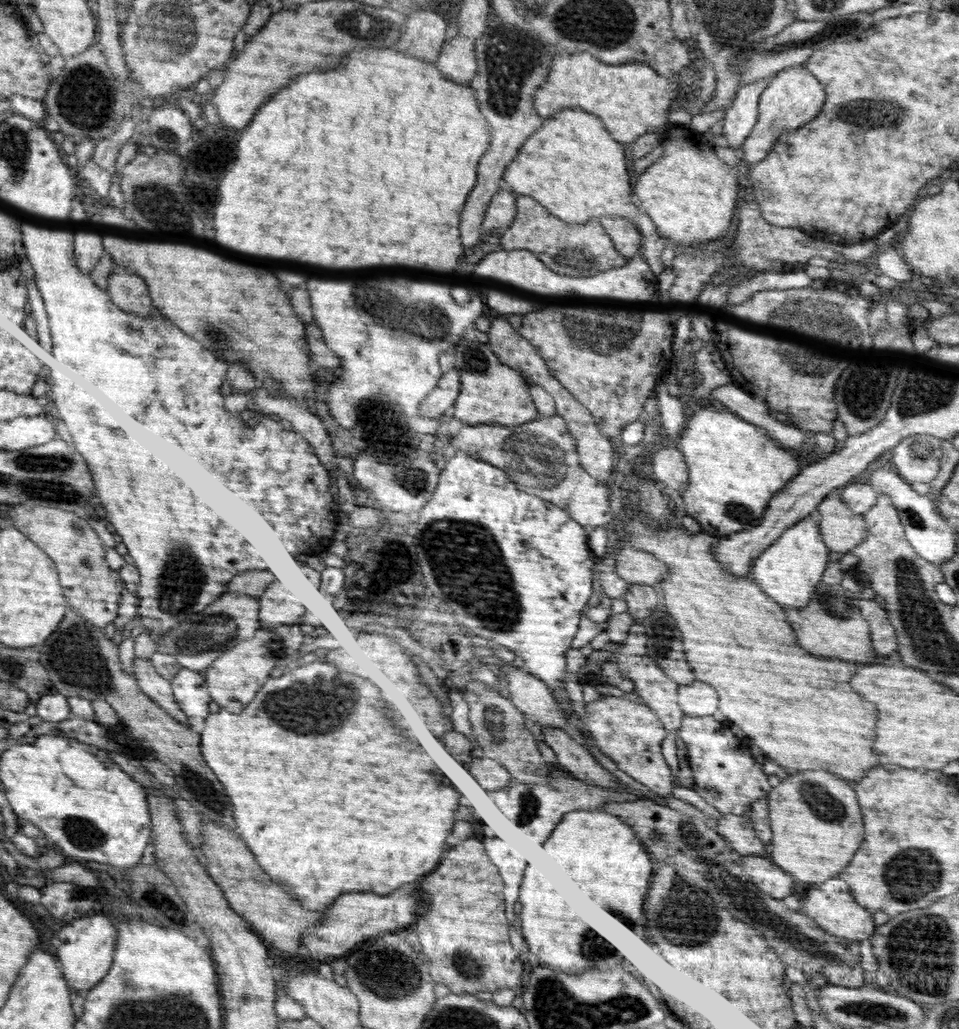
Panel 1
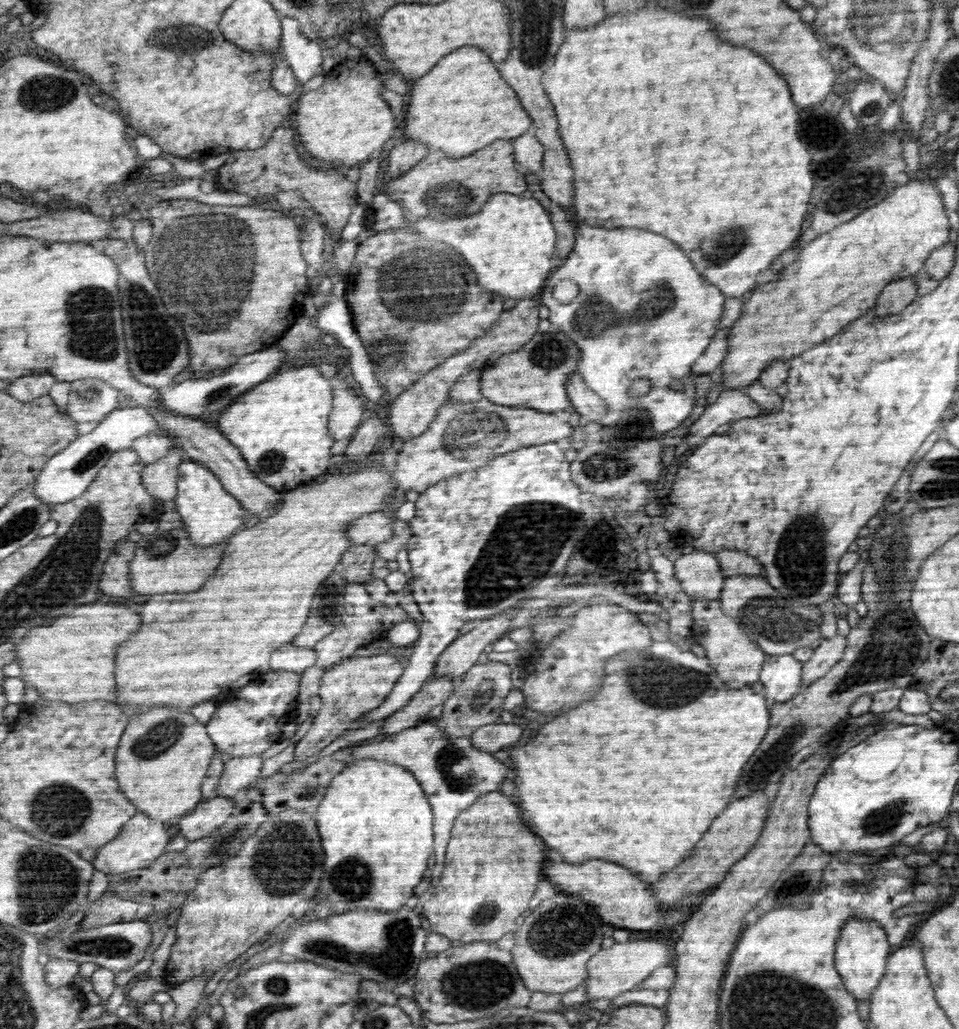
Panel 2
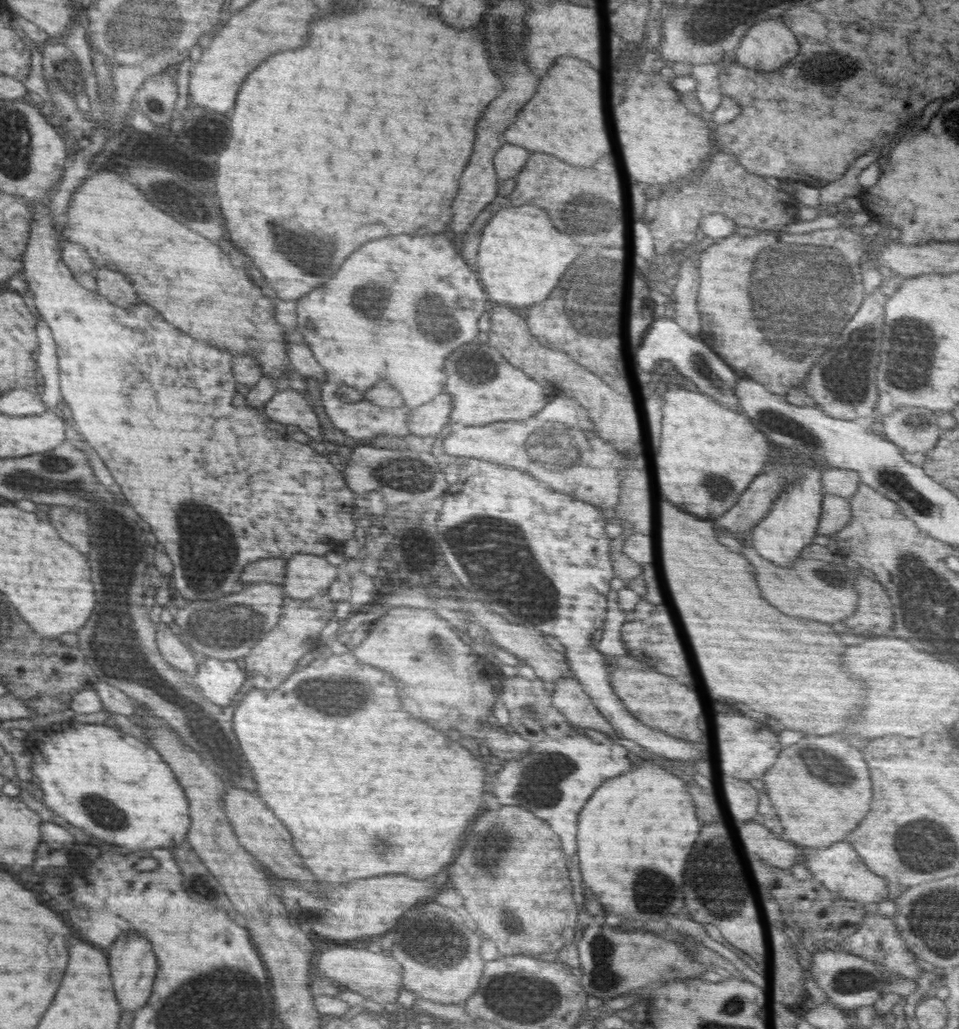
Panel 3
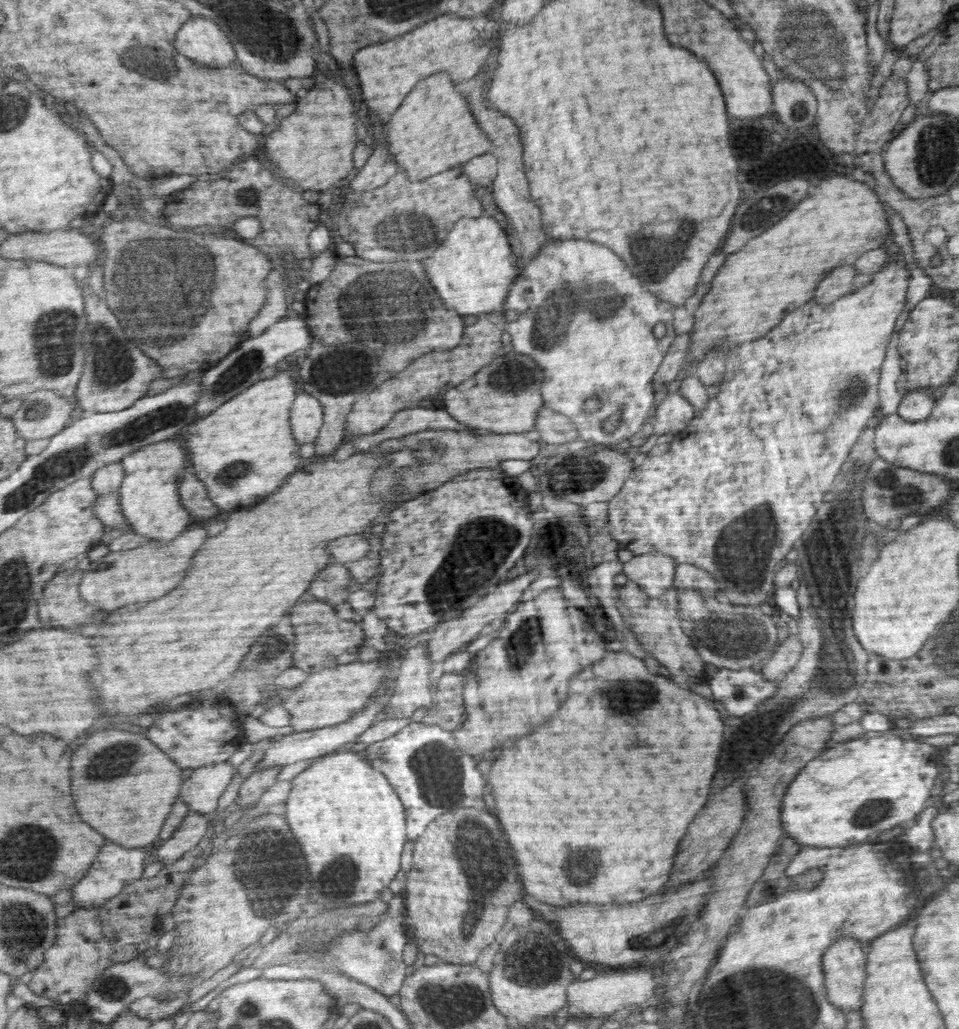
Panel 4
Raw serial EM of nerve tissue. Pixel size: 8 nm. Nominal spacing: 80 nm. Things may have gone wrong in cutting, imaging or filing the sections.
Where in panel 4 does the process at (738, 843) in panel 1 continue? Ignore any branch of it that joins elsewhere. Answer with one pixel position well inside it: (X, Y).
(200, 791)

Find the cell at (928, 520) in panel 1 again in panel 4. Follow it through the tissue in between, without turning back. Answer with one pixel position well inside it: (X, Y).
(73, 454)

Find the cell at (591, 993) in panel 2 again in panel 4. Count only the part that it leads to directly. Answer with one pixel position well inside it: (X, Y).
(605, 994)

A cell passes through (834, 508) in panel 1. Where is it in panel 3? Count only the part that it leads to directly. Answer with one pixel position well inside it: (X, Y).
(837, 512)

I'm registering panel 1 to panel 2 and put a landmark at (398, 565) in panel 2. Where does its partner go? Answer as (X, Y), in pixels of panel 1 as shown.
(595, 601)

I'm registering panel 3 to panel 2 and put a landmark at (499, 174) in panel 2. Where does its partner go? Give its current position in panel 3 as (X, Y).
(540, 188)

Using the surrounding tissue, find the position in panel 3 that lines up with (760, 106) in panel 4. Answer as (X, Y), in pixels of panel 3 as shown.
(195, 98)

